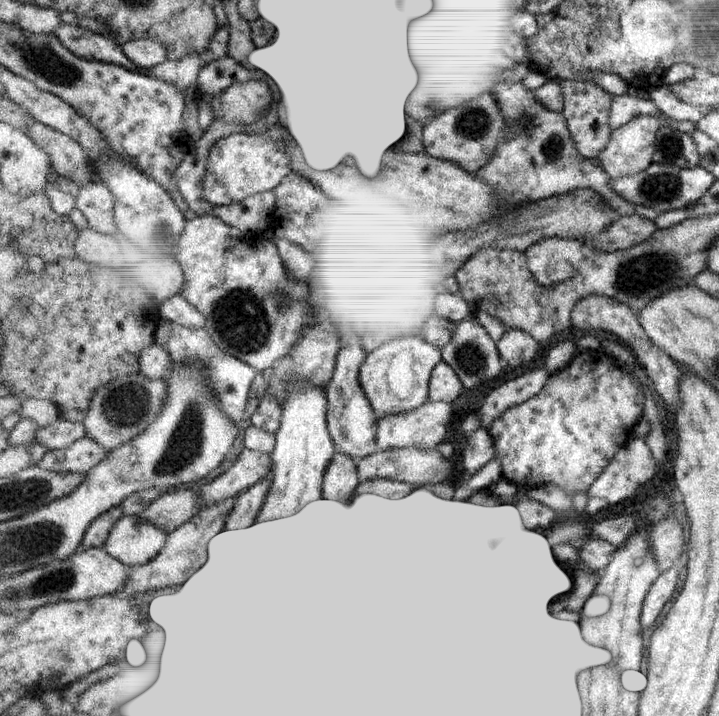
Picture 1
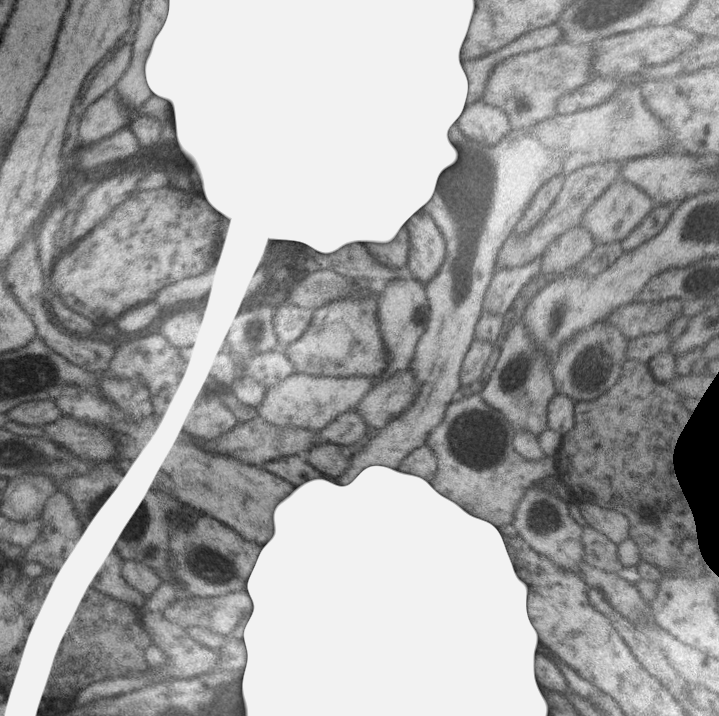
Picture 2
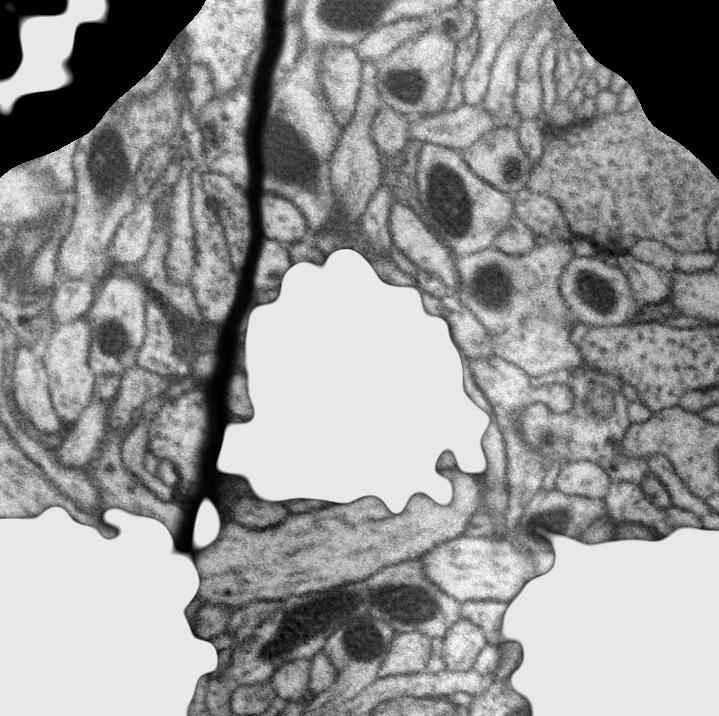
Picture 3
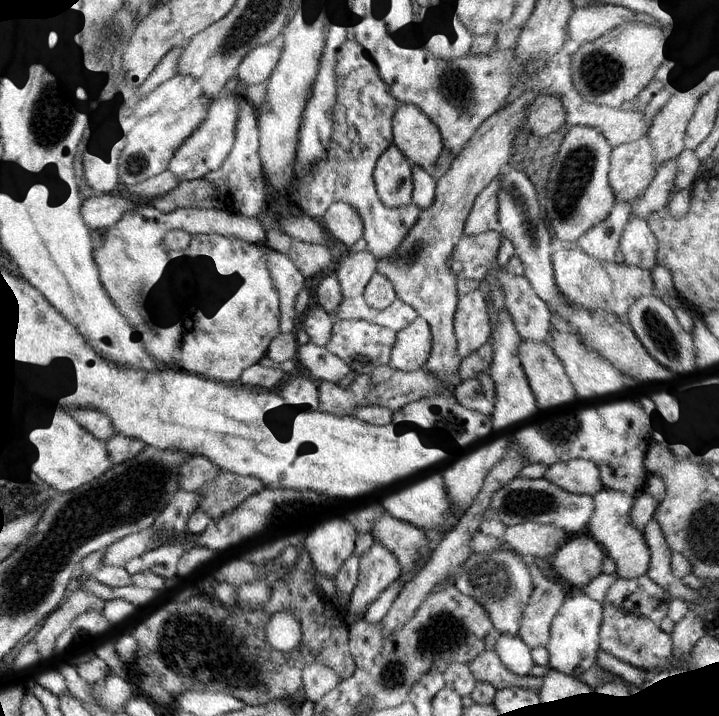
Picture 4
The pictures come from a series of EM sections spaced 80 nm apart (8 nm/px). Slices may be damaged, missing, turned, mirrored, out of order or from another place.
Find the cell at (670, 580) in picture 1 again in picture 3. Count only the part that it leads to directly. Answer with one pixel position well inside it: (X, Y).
(29, 392)

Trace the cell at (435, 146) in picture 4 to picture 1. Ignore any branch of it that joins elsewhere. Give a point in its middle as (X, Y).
(342, 480)

